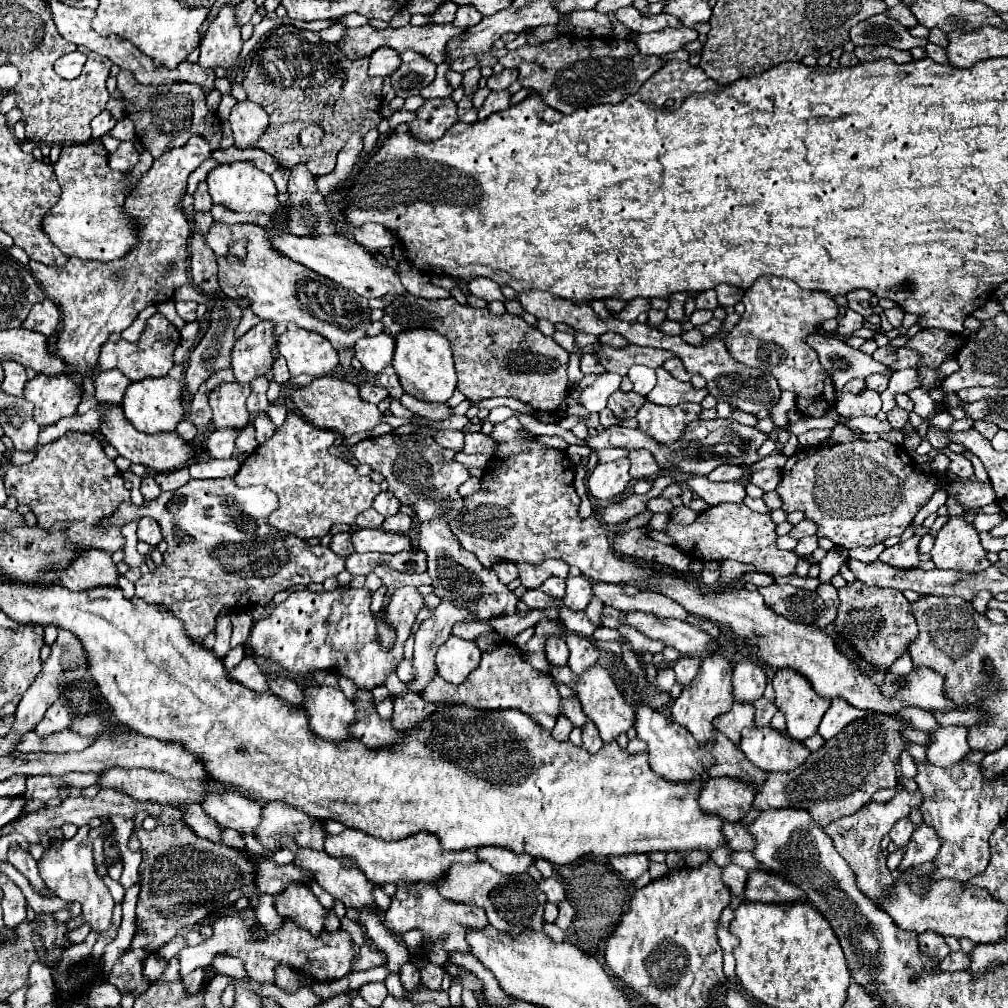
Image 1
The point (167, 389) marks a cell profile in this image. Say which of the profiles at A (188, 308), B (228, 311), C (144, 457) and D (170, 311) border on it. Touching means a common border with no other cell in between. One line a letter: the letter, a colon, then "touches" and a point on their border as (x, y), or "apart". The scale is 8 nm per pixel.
A: apart
B: touches (183, 387)
C: touches (140, 430)
D: apart

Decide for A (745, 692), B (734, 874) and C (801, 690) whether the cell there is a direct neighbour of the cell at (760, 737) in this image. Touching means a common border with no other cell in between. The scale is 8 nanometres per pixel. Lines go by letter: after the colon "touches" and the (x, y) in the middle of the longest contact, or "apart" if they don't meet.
A: apart
B: apart
C: touches (793, 737)

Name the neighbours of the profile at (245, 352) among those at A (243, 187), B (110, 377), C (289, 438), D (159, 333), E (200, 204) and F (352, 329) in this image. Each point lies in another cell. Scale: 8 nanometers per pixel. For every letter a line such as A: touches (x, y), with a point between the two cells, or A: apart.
A: apart
B: apart
C: apart
D: apart
E: apart
F: touches (272, 322)

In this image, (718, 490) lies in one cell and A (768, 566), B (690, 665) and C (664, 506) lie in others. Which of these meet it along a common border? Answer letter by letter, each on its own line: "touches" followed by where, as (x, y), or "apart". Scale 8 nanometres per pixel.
A: touches (726, 502)
B: apart
C: apart

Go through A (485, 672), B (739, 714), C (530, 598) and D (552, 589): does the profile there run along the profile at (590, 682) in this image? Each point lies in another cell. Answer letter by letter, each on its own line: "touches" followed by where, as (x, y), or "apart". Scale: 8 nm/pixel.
A: touches (551, 677)
B: apart
C: apart
D: apart

